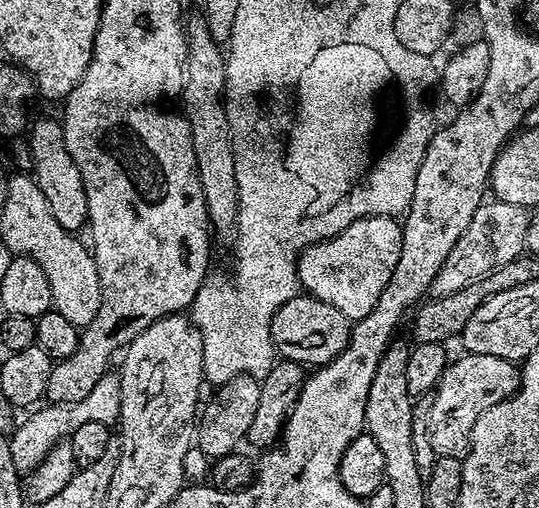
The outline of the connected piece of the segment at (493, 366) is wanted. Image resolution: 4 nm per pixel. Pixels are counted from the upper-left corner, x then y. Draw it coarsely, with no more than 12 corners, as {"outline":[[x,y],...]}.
{"outline":[[468,352],[431,394],[429,439],[464,459],[479,416],[516,394],[516,361]]}

